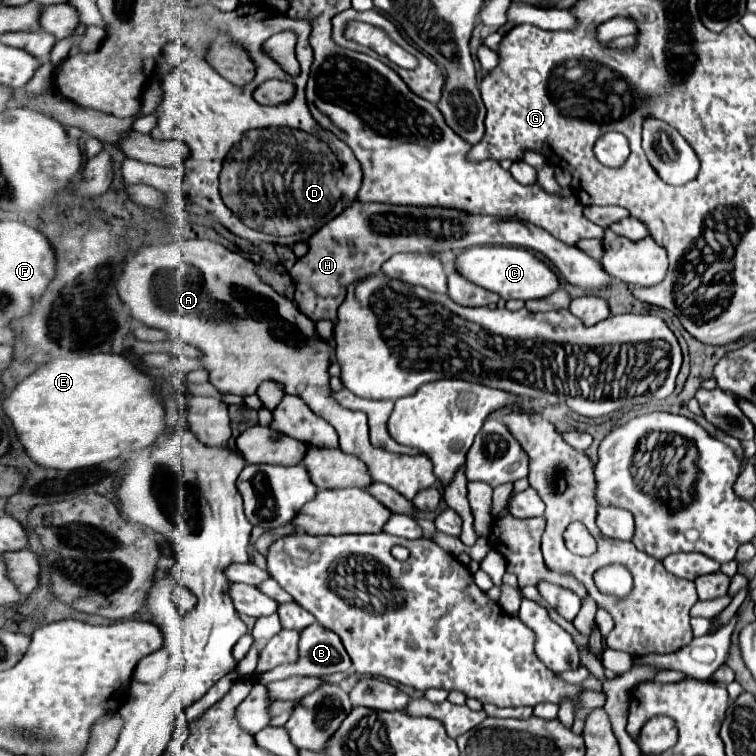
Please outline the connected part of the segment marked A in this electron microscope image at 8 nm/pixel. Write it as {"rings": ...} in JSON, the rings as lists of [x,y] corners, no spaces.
{"rings":[[[184,240],[174,244],[144,246],[134,256],[124,260],[124,270],[116,290],[124,306],[130,310],[132,318],[144,322],[150,328],[164,330],[172,338],[182,338],[188,344],[200,348],[200,362],[208,370],[210,382],[220,392],[250,396],[256,394],[258,386],[264,380],[278,382],[284,386],[284,394],[294,394],[302,398],[314,414],[322,416],[330,426],[334,426],[334,430],[338,432],[340,448],[348,454],[356,454],[358,458],[362,458],[376,482],[390,484],[408,500],[412,500],[422,488],[436,484],[436,476],[432,472],[432,462],[428,456],[392,454],[370,444],[366,414],[342,408],[332,396],[328,374],[334,350],[332,344],[316,334],[314,322],[306,314],[302,314],[290,298],[278,294],[272,286],[258,278],[258,274],[254,272],[254,264],[248,258],[240,256],[238,252],[230,252],[222,244],[210,240]]]}

